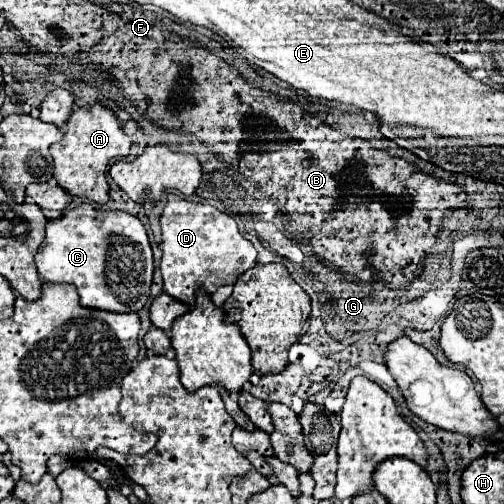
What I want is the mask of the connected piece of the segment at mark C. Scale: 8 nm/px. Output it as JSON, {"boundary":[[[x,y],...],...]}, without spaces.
{"boundary":[[[81,204],[75,210],[65,212],[59,220],[47,224],[45,240],[35,254],[35,264],[43,282],[49,284],[73,284],[79,292],[79,302],[85,308],[109,310],[109,312],[139,312],[149,296],[153,282],[153,252],[147,232],[137,216],[127,212],[105,212],[91,204]]]}

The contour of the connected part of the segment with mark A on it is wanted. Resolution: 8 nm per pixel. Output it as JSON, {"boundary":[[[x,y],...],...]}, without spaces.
{"boundary":[[[93,104],[75,110],[69,122],[61,130],[63,130],[63,140],[51,146],[51,156],[55,162],[53,178],[67,194],[83,196],[97,204],[105,204],[109,200],[109,184],[105,178],[107,166],[111,160],[129,156],[131,148],[131,142],[123,134],[119,120],[109,108]]]}

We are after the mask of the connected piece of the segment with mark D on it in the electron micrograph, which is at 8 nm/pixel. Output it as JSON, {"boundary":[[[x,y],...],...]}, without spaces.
{"boundary":[[[169,194],[161,216],[161,228],[163,290],[183,304],[193,306],[195,292],[199,288],[213,294],[219,286],[235,284],[241,272],[257,264],[257,250],[239,234],[237,222],[229,214],[223,214],[209,204],[195,204],[179,198],[177,194]]]}

